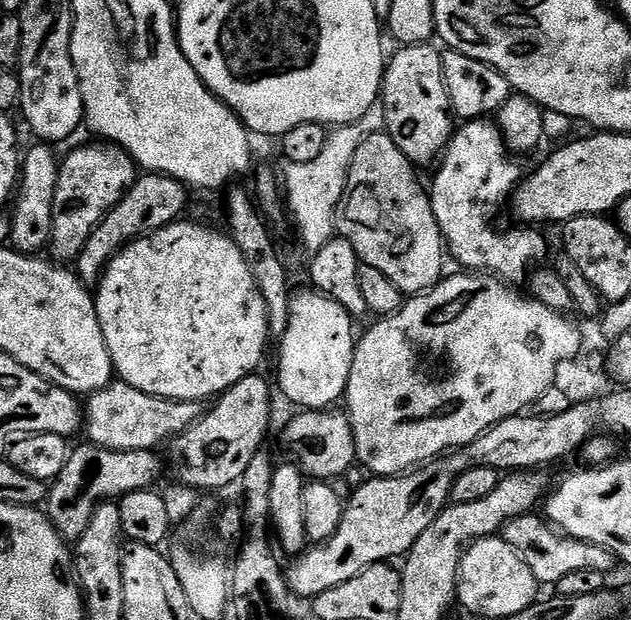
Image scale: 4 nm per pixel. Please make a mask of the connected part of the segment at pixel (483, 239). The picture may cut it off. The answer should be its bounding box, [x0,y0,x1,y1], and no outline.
[428,118,546,286]

